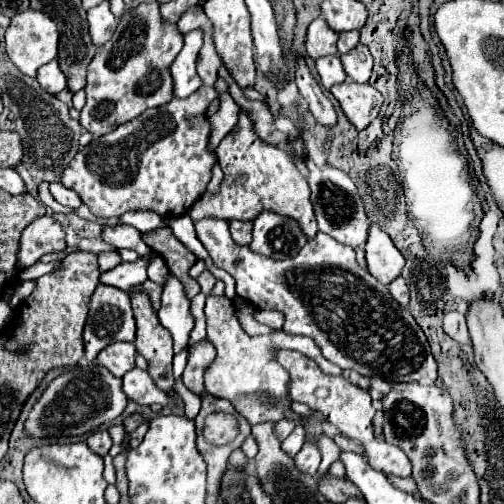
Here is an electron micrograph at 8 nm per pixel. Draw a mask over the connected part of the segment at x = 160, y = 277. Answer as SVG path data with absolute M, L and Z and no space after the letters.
M161 256L153 258L151 264L149 264L149 268L147 268L147 274L149 274L149 280L165 286L165 282L167 282L167 278L169 278L169 270L167 270L165 260L161 260Z

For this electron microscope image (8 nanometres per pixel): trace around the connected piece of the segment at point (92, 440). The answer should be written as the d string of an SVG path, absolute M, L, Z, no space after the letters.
M95 430L93 434L87 436L87 444L95 454L105 456L109 452L109 448L111 448L111 436L109 436L107 430Z

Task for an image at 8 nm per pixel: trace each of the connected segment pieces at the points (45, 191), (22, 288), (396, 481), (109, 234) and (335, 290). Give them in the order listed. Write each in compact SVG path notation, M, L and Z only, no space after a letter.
M43 182L40 184L38 188L38 195L41 202L50 207L53 212L73 212L71 208L65 208L65 206L61 206L61 204L57 204L57 201L53 199L49 191L49 183Z
M24 281L16 286L14 295L12 296L9 306L14 310L18 307L24 300L31 294L35 288L35 282L33 281Z
M387 474L387 478L389 478L389 482L391 482L395 488L401 488L401 490L405 490L407 494L419 498L417 486L415 486L415 482L413 482L411 478L399 478L399 476L393 476L393 474Z
M105 226L103 240L115 248L131 248L139 256L147 256L151 252L151 248L143 242L141 232L133 226Z
M205 218L195 222L197 238L213 258L215 266L227 270L237 282L237 296L253 302L259 310L277 310L285 314L285 332L309 336L321 348L323 356L341 368L355 370L365 376L383 376L387 382L411 382L411 380L437 380L437 362L431 354L431 346L421 328L417 328L415 318L409 314L409 322L405 320L403 308L391 298L389 290L373 280L373 276L359 268L355 260L353 248L333 240L319 232L313 240L301 248L297 258L289 260L273 260L267 256L259 256L251 252L247 246L237 246L231 240L229 224L225 220Z

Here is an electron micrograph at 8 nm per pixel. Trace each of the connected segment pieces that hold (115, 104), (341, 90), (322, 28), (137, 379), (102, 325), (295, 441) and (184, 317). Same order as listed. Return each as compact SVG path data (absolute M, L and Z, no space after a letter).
M141 4L135 10L125 10L113 38L103 44L87 68L87 104L81 110L81 126L103 136L119 124L133 120L147 108L163 106L173 98L173 84L169 64L183 48L183 34L175 24L163 24L159 4Z
M351 80L335 84L331 94L339 100L341 110L357 130L363 130L379 114L383 102L383 96L371 84L357 84Z
M319 16L307 28L305 48L307 48L307 54L313 60L317 60L321 56L327 56L327 54L337 54L337 32L333 32L327 26L327 22Z
M131 368L123 376L123 388L125 388L125 394L129 400L135 400L137 404L143 404L143 406L151 406L151 404L169 406L169 404L173 404L173 396L155 388L151 384L149 374L141 368Z
M99 284L89 298L89 316L85 322L83 330L83 340L85 340L85 364L96 364L97 354L101 348L115 340L135 340L135 320L133 320L133 310L131 310L131 298L127 292L121 292L119 288Z
M293 431L285 440L282 441L281 448L290 457L294 457L304 444L305 433Z
M175 280L163 288L161 308L159 308L159 322L171 332L175 342L175 352L181 352L187 346L189 332L193 328L193 316L189 312L189 300L183 292L183 286Z

